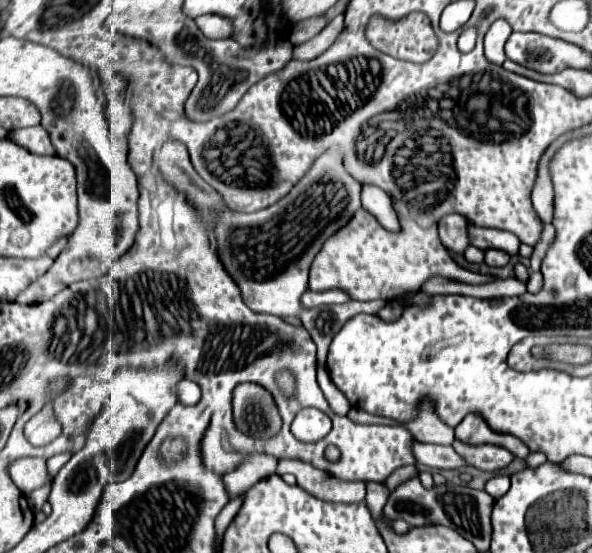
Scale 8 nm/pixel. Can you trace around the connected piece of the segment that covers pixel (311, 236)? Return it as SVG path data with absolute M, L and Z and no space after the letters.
M168 139L164 145L160 145L156 159L162 177L172 187L184 191L188 201L196 203L196 207L212 209L212 233L216 233L218 259L234 277L242 293L242 301L254 313L268 313L276 317L298 315L318 347L318 357L328 355L328 347L334 335L348 319L358 313L376 313L382 307L382 301L348 301L342 305L322 305L318 309L302 309L300 305L300 295L308 289L308 269L316 253L328 235L334 235L338 229L342 229L344 223L348 223L356 213L356 209L360 209L360 183L344 169L340 151L326 149L286 197L282 197L272 207L254 213L238 213L228 209L222 197L194 171L188 151L180 141Z

